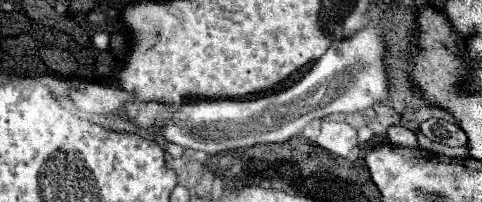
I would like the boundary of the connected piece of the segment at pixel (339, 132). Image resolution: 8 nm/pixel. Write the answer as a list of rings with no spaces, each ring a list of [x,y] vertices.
[[[322,121],[316,143],[334,157],[348,157],[352,149],[358,145],[356,129],[352,129],[348,123]]]

